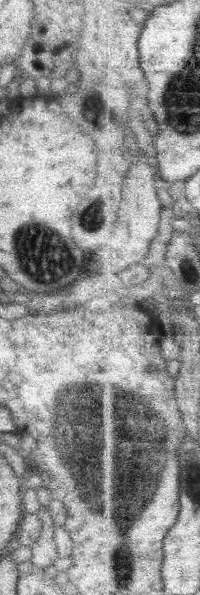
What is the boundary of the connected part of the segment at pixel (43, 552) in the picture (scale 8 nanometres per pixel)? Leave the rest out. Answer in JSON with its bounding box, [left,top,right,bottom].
[30,503,59,570]

